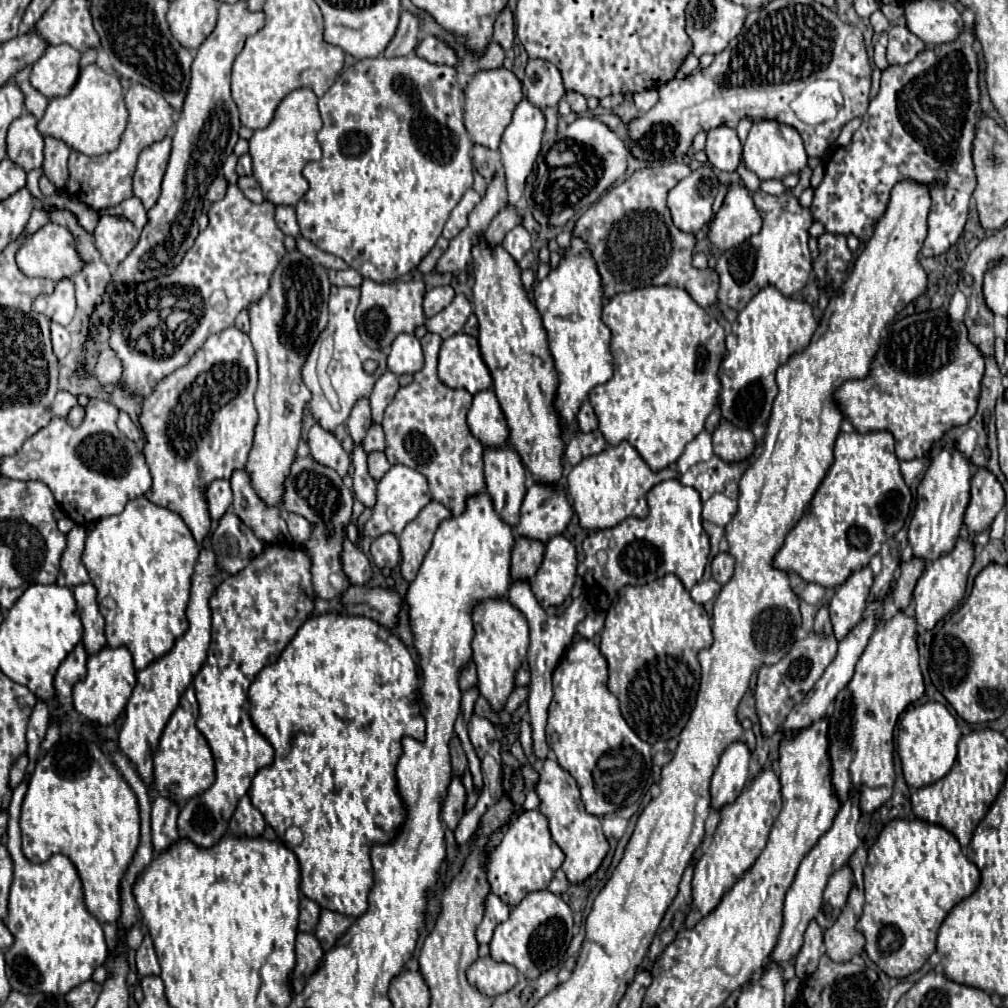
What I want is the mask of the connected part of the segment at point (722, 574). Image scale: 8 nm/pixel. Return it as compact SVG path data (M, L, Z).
M721 552L713 558L711 562L711 574L713 574L713 580L717 580L719 584L725 584L731 580L733 576L733 566L735 566L735 558L731 558L731 554L727 552Z

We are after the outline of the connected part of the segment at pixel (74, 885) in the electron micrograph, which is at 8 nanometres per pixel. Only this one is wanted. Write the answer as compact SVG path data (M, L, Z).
M29 774L13 790L9 806L9 854L13 858L13 884L9 896L7 926L15 936L15 944L7 950L7 978L13 990L23 994L67 994L71 988L87 982L93 970L107 960L107 944L97 918L85 908L83 888L75 866L63 854L53 854L47 862L29 862L19 848L17 808L27 792Z

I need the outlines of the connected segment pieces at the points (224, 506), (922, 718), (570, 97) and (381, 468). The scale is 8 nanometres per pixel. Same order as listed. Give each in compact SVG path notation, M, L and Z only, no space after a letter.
M215 480L205 488L205 500L209 506L209 516L213 522L217 522L231 506L233 502L233 494L231 494L231 486L229 480Z
M925 702L925 704L909 708L897 732L897 754L901 758L905 782L913 788L921 788L943 778L955 762L959 738L961 738L959 726L943 704Z
M567 92L565 100L569 102L569 106L571 106L571 110L573 110L575 114L585 114L585 112L587 112L587 100L585 100L581 94L577 94L577 92Z
M371 452L371 454L369 454L369 474L371 474L375 480L383 478L383 474L385 474L389 468L391 468L391 464L387 462L385 452Z

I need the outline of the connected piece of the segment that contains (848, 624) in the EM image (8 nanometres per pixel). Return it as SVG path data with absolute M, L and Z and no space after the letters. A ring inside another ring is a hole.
M863 568L859 572L853 572L847 578L847 582L837 590L837 594L831 598L829 618L837 640L843 640L863 620L871 584L873 584L871 570Z

